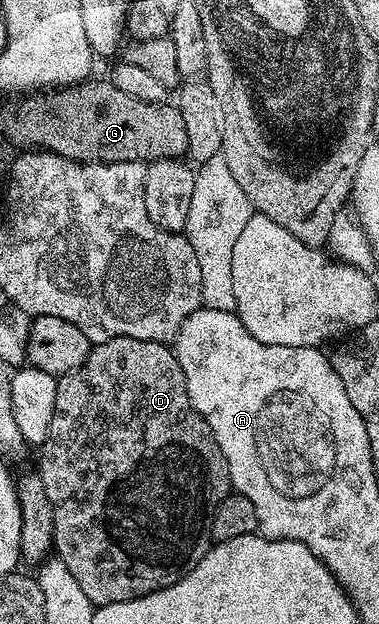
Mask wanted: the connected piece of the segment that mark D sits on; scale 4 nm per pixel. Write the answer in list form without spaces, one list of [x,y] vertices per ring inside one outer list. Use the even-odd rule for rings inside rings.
[[[114,338],[94,343],[85,364],[58,379],[57,404],[53,408],[49,436],[45,436],[38,454],[37,472],[41,476],[41,484],[45,484],[45,496],[49,496],[49,504],[53,508],[54,553],[63,561],[65,568],[69,568],[69,573],[76,578],[77,584],[81,584],[85,596],[89,596],[92,606],[96,608],[149,596],[161,588],[177,584],[177,580],[193,572],[193,568],[201,564],[201,560],[213,545],[213,512],[217,512],[217,504],[221,504],[221,500],[225,500],[227,495],[232,493],[225,456],[221,456],[221,448],[217,448],[217,440],[209,424],[205,424],[197,408],[193,408],[185,384],[185,372],[181,372],[181,364],[175,359],[174,349],[165,342]]]

